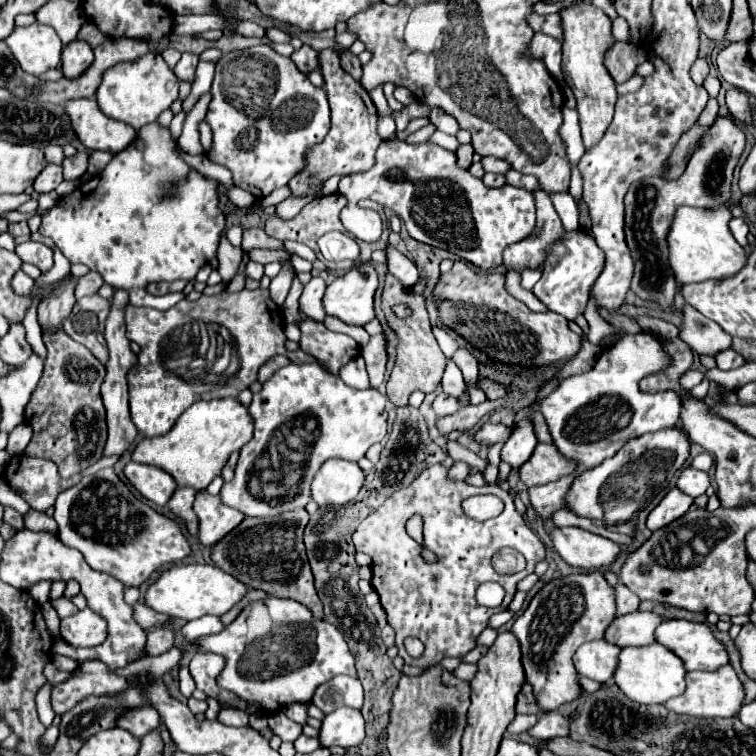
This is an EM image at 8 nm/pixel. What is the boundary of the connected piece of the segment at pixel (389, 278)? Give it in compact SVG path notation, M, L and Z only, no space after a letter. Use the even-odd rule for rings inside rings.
M386 274L384 280L384 290L382 290L382 310L386 316L388 326L396 332L398 336L398 346L396 346L396 362L390 374L390 380L386 384L386 394L390 398L390 402L394 406L406 406L408 398L414 390L422 390L424 394L430 394L436 390L446 362L448 358L442 354L442 350L438 348L438 342L432 334L432 326L430 326L430 318L428 318L428 310L426 310L426 302L422 296L412 294L406 286L402 286L392 274ZM394 304L408 304L412 308L412 316L408 320L398 320L392 314L392 306Z

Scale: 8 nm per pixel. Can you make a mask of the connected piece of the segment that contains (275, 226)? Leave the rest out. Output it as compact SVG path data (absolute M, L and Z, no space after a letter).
M330 194L330 196L318 198L318 200L310 202L308 206L304 206L302 212L298 216L294 216L292 220L282 220L276 214L268 216L264 230L272 238L296 240L296 242L302 242L302 244L310 246L320 260L316 240L330 230L344 232L344 226L340 222L340 210L344 206L346 206L344 196Z

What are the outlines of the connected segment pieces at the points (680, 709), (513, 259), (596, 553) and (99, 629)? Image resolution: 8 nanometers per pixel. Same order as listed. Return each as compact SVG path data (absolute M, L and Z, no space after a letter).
M728 664L718 668L716 672L688 672L686 674L686 690L682 696L668 700L664 706L678 714L700 716L700 718L730 718L736 716L744 702L744 686L736 676L734 668Z
M534 190L536 200L536 228L528 236L528 240L514 242L504 252L504 264L508 270L524 270L524 268L538 268L544 266L544 256L550 250L550 246L562 238L564 228L562 220L550 200L550 196L542 190Z
M556 528L550 534L556 552L570 564L584 570L612 566L620 556L620 546L598 534L580 528Z
M84 608L62 620L60 634L70 646L98 646L106 640L106 620L90 608Z

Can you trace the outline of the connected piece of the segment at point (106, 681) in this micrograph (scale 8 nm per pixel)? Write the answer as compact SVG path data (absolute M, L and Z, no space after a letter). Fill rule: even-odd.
M84 660L66 682L54 686L52 708L58 716L62 716L64 712L80 704L86 696L122 694L126 688L126 680L114 674L100 660Z

